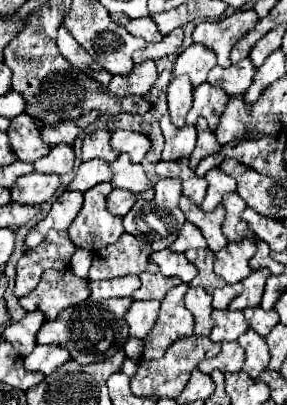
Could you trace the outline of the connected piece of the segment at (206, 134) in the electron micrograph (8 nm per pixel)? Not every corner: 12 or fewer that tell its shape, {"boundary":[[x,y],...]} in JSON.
{"boundary":[[203,118],[197,122],[197,146],[189,156],[195,166],[221,150]]}

